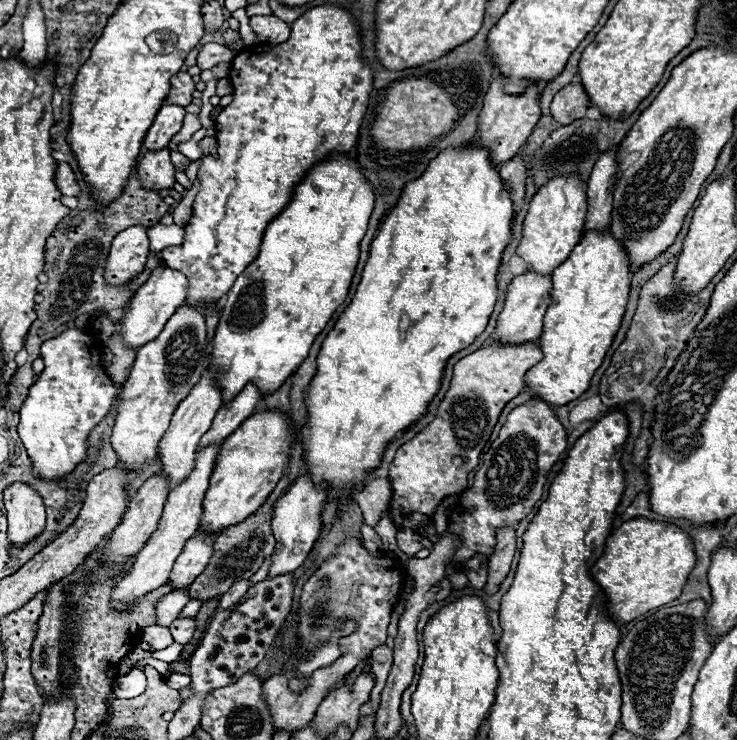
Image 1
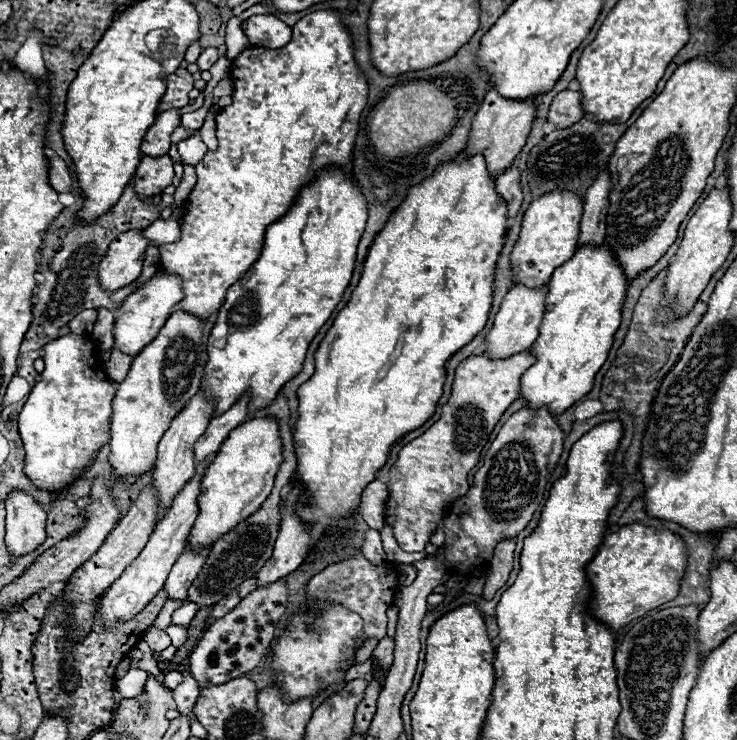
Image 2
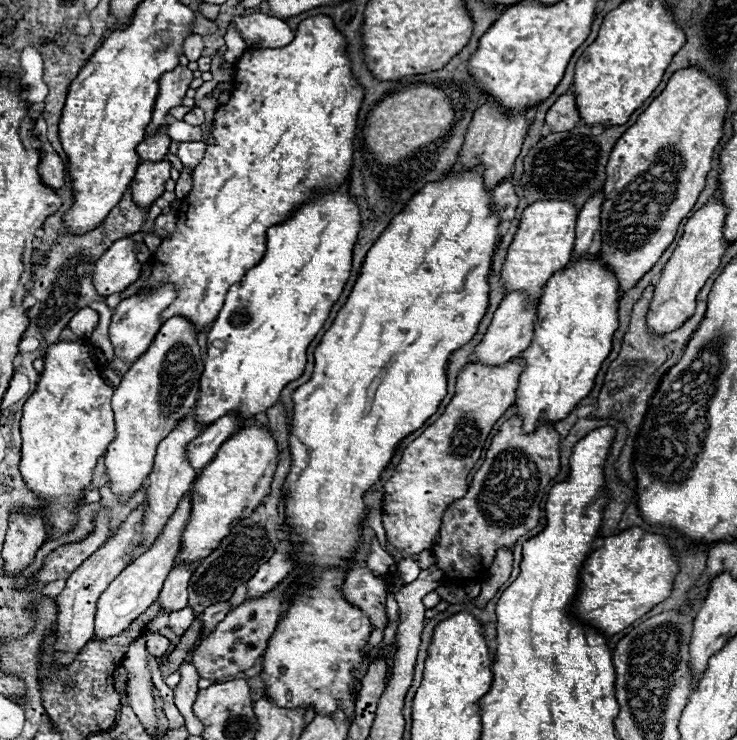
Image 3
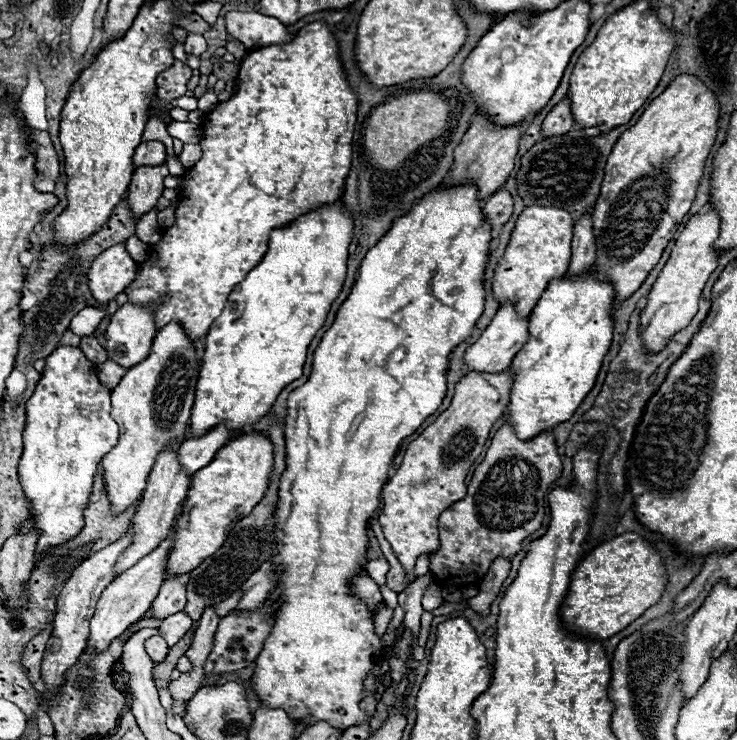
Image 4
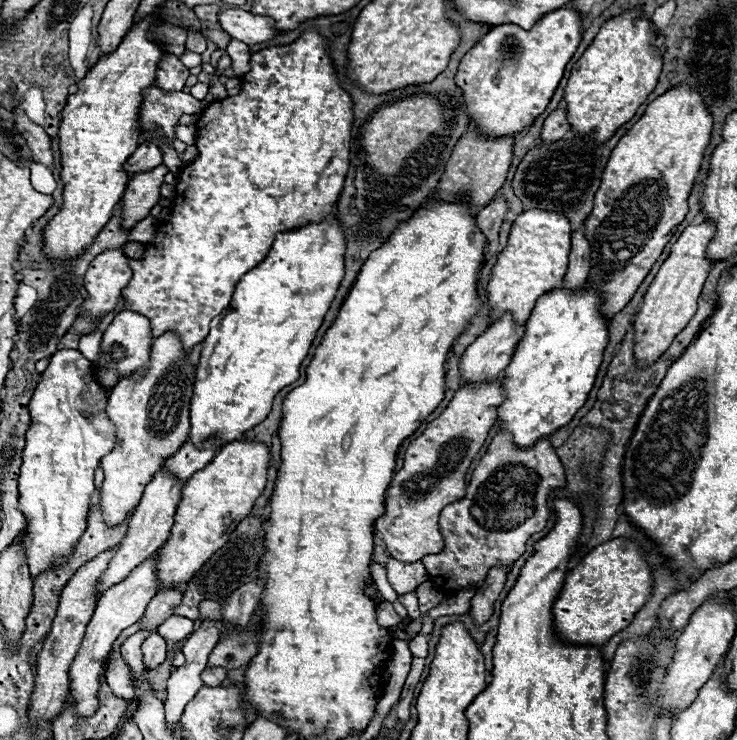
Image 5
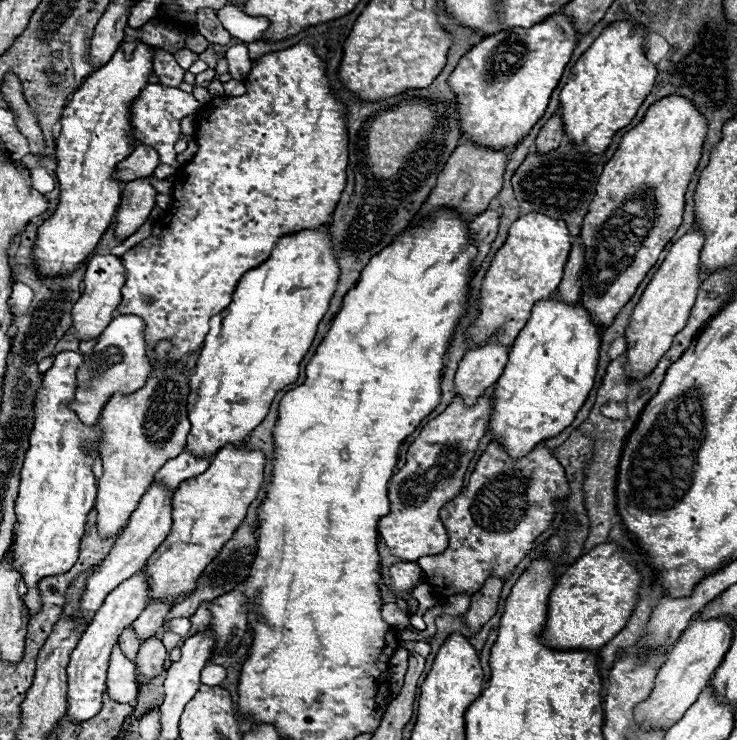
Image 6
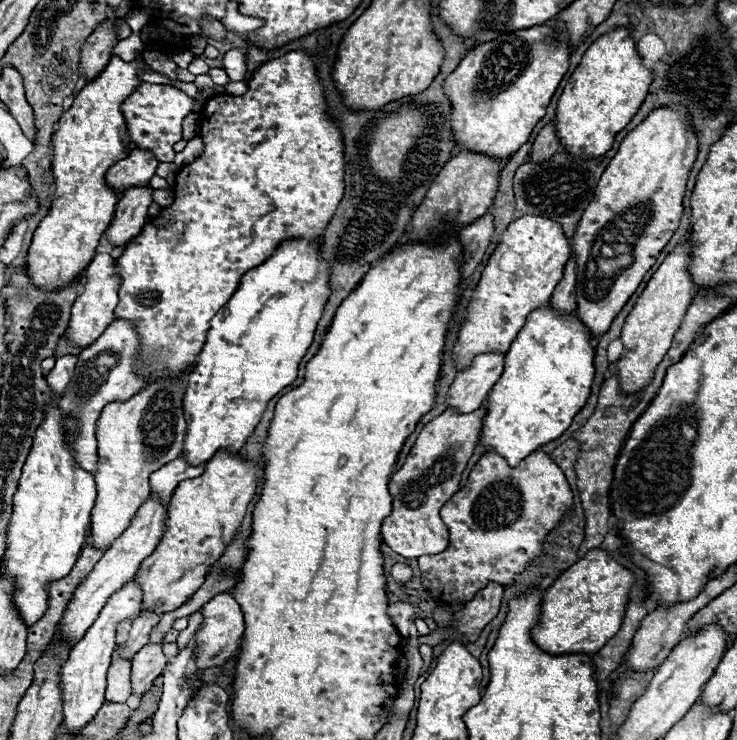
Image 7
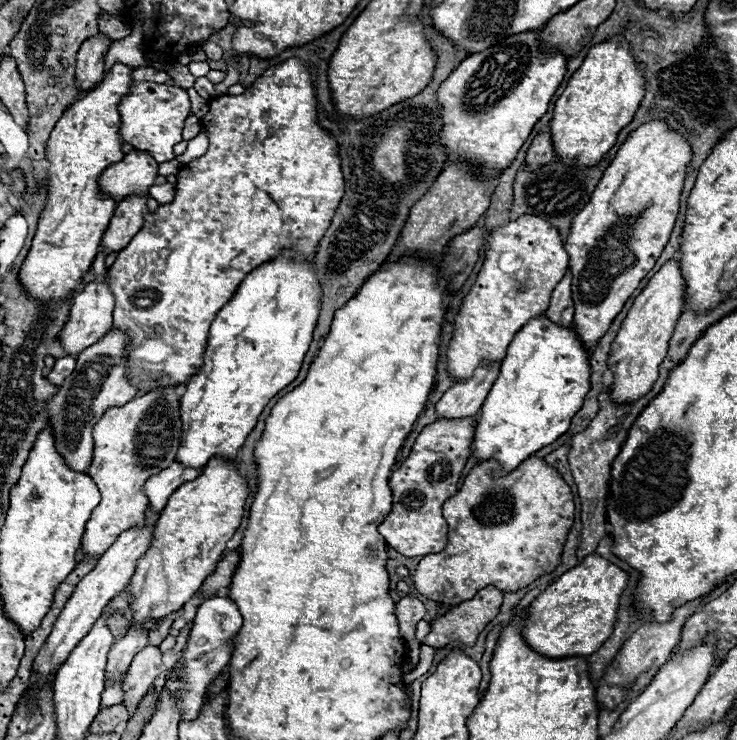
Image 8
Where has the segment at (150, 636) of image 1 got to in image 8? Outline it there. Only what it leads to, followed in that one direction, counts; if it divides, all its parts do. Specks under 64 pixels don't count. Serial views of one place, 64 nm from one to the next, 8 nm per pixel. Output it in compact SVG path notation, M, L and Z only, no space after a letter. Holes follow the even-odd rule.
M146 646L144 650L140 650L128 668L128 674L124 680L126 694L122 704L128 706L128 710L134 710L142 700L142 696L152 686L154 678L162 672L166 672L166 666L162 664L162 652L158 646Z

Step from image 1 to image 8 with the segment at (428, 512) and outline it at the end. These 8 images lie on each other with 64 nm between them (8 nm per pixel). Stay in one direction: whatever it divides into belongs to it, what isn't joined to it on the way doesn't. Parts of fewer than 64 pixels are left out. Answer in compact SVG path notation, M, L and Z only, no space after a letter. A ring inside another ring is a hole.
M476 416L468 418L438 418L434 424L428 424L416 438L410 456L404 464L392 472L392 512L378 526L380 534L386 538L388 546L400 552L406 558L436 554L446 548L448 542L448 524L442 518L442 504L458 492L456 484L460 480L462 468L470 458L470 446L476 432Z

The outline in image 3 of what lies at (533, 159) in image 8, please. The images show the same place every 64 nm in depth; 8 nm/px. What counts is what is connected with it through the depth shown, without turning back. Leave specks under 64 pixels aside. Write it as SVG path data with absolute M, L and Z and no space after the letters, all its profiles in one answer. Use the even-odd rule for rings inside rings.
M570 92L562 94L546 114L546 124L550 126L552 132L560 132L560 130L564 132L576 126L578 122L580 122L580 114L576 112L576 98Z

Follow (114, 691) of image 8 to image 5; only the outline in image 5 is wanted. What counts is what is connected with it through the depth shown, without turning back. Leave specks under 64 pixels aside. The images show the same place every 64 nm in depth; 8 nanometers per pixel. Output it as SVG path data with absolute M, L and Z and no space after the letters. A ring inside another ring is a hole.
M138 621L132 626L126 628L122 631L121 635L115 640L112 645L112 650L114 654L110 656L108 660L108 670L106 670L106 680L112 688L112 692L124 700L132 700L136 696L134 688L132 688L132 674L130 674L130 668L128 664L122 660L120 656L120 646L124 640L134 633L136 633L141 628L141 623Z

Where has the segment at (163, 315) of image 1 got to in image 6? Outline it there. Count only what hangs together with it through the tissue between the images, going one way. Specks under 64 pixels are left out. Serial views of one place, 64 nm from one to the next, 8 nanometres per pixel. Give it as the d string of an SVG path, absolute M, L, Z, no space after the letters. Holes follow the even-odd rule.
M120 314L116 316L106 330L98 336L98 344L94 348L96 354L86 356L84 364L78 370L78 388L76 398L70 408L78 414L84 424L96 424L100 418L100 410L108 402L108 398L116 392L134 392L144 384L144 380L152 372L152 364L146 356L146 340L144 340L144 320L140 316Z

